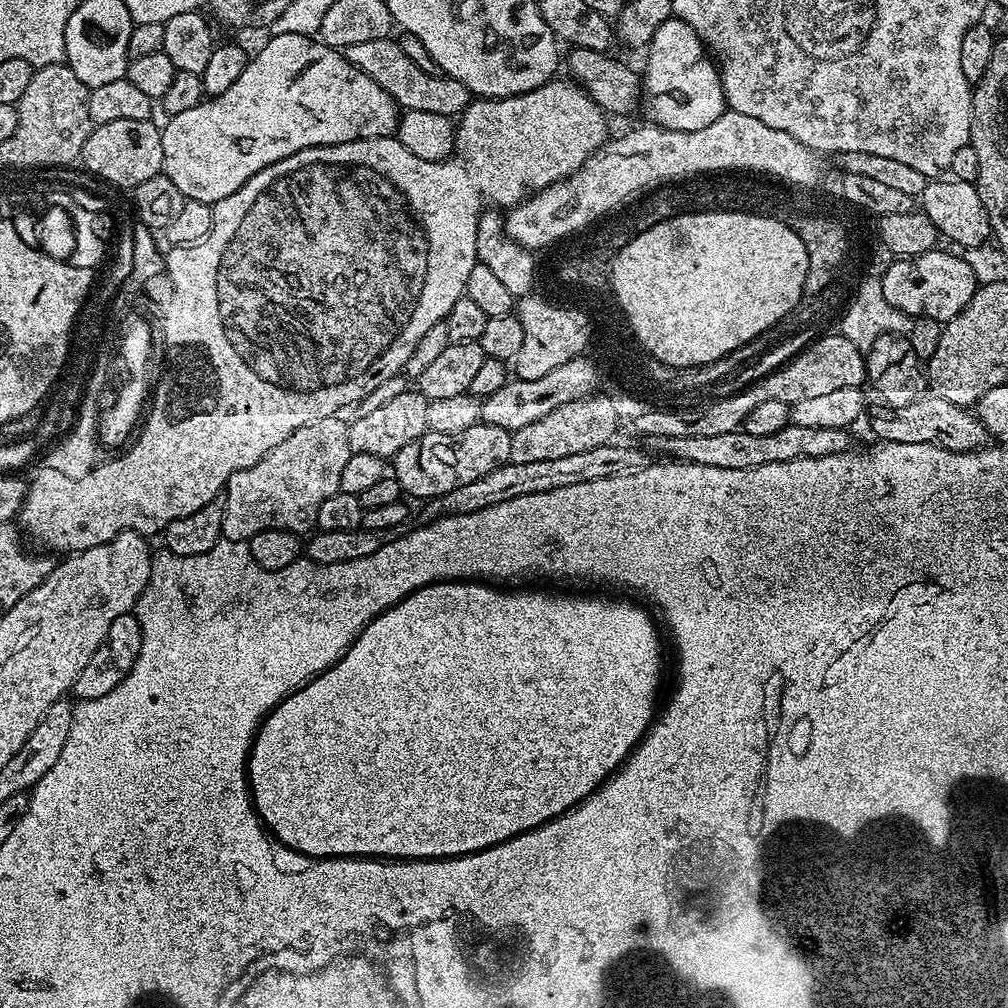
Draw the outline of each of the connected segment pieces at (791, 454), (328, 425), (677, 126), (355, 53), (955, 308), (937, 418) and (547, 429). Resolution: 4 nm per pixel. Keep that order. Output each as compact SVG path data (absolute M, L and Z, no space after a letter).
M789 422L782 430L774 434L746 434L742 430L727 432L726 434L701 435L691 438L658 438L654 447L665 452L665 457L676 462L687 462L698 466L718 466L722 470L750 470L754 466L770 466L770 462L794 462L794 458L826 458L830 454L842 454L853 447L849 429L835 428L825 430L818 426L798 426Z
M327 416L312 422L309 426L299 427L290 434L285 442L270 450L254 466L235 471L228 479L224 491L224 514L221 537L228 541L247 540L262 530L282 529L287 532L304 534L317 520L318 508L330 496L340 491L342 472L353 453L349 444L349 423L340 416Z
M669 18L654 30L653 38L646 49L648 61L642 68L642 112L649 116L651 123L657 128L666 130L703 130L715 122L726 110L724 91L720 82L719 67L706 55L704 43L694 34L686 22Z
M395 39L358 42L355 46L343 49L342 55L348 59L350 66L362 70L366 78L374 78L374 82L378 82L378 86L382 86L382 90L386 90L386 94L390 94L390 98L401 109L430 110L430 114L456 118L470 103L470 93L466 86L462 86L462 82L443 74L426 74L418 62L410 62L410 58L406 58L402 46Z
M933 250L927 252L917 256L914 260L896 258L891 261L892 265L889 263L883 269L879 282L882 286L882 294L890 306L902 310L907 316L913 318L925 316L926 318L934 318L941 322L947 322L953 320L968 305L970 298L975 294L978 287L978 281L974 278L974 270L970 270L970 266L966 266L963 255L957 254L955 251L952 251L953 253L940 251Z
M921 394L910 406L905 408L889 408L880 406L872 416L872 428L881 441L887 442L922 442L942 446L955 452L977 452L979 448L989 447L990 437L986 426L967 407L946 402L946 398L938 398L931 394Z
M593 394L584 400L566 402L558 406L546 418L538 422L530 422L530 426L522 426L522 430L512 433L510 461L546 462L548 458L566 458L566 454L579 454L581 450L594 450L594 446L602 446L613 439L616 423L620 416L616 413L616 404L608 396Z

